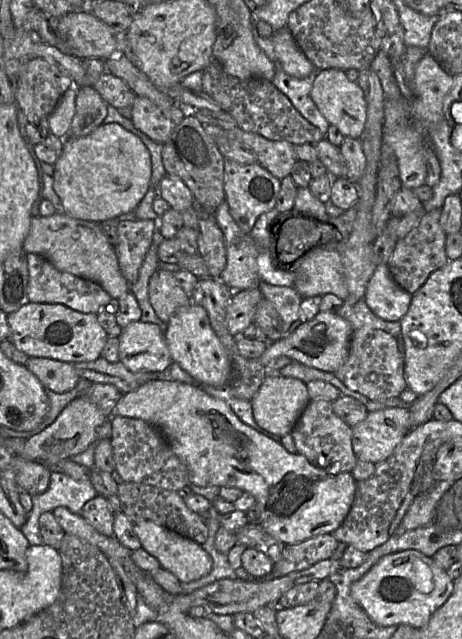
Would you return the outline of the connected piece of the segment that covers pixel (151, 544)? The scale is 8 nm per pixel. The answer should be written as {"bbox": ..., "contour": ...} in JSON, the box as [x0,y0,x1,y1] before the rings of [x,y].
{"bbox":[133,521,213,583],"contour":[[[151,521],[134,523],[133,530],[140,540],[142,548],[155,557],[162,568],[174,574],[181,583],[199,580],[212,570],[213,561],[210,555],[195,541]]]}

